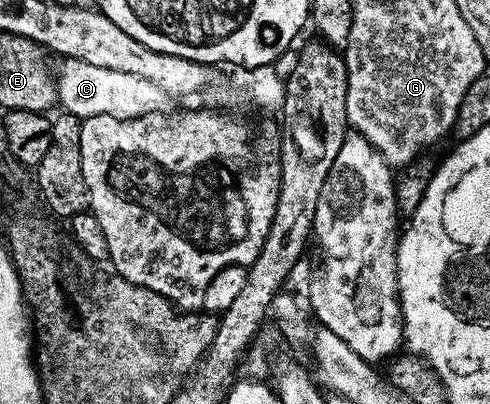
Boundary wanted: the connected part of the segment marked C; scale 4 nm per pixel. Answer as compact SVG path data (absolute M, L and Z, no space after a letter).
M64 58L62 65L55 69L57 100L64 112L79 118L95 115L115 115L119 119L146 117L148 113L164 110L171 101L151 79L131 75L127 71L111 71L107 67L95 67L95 63L83 63L83 59Z

